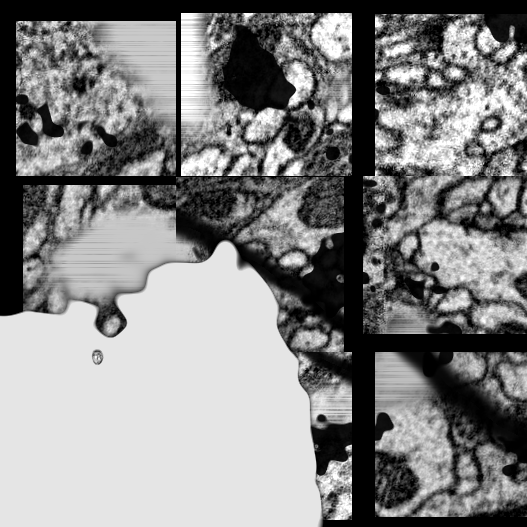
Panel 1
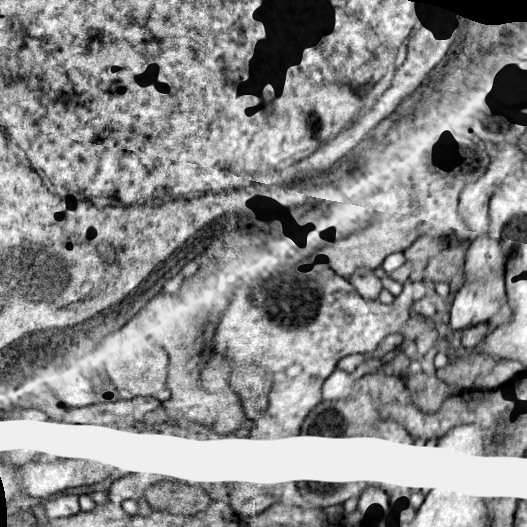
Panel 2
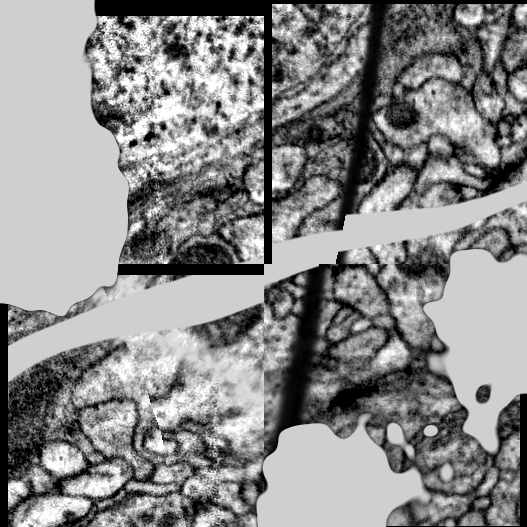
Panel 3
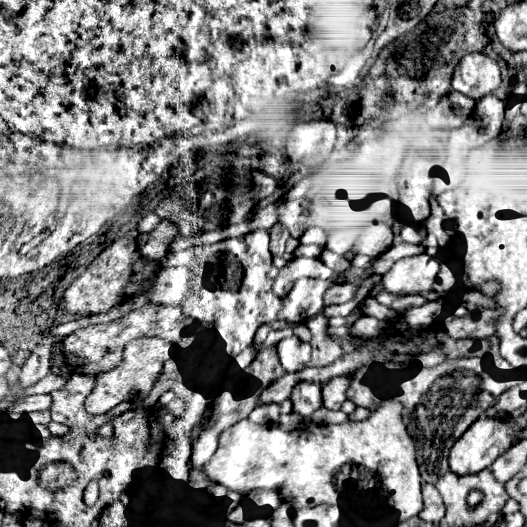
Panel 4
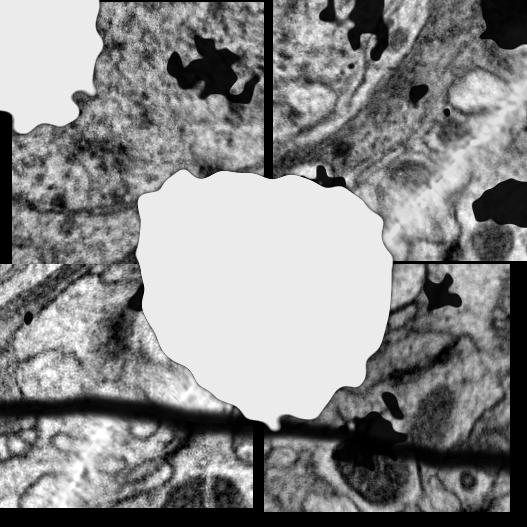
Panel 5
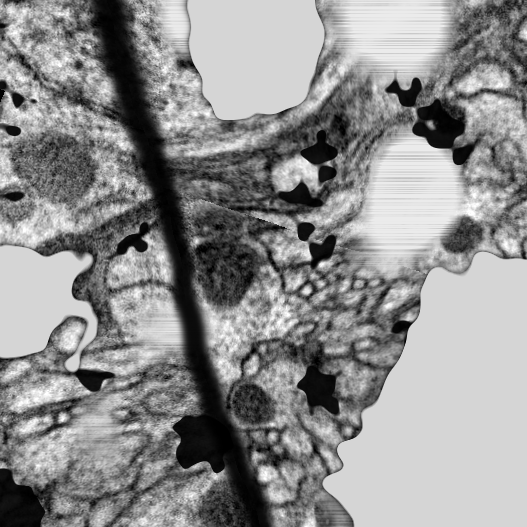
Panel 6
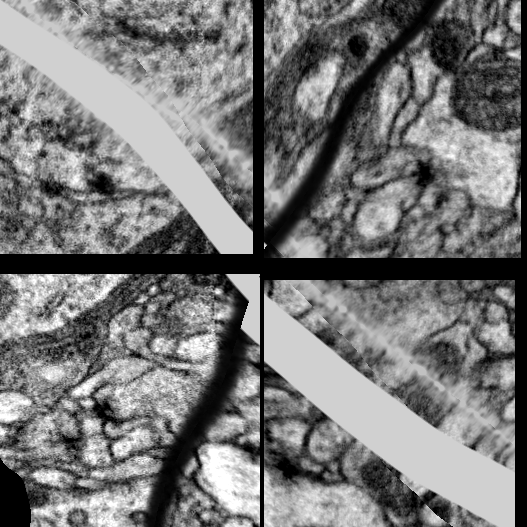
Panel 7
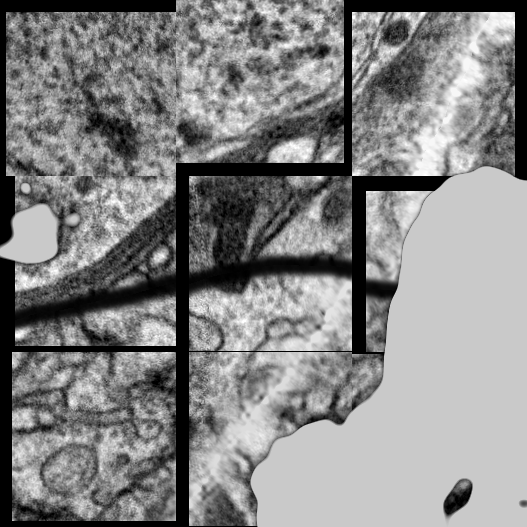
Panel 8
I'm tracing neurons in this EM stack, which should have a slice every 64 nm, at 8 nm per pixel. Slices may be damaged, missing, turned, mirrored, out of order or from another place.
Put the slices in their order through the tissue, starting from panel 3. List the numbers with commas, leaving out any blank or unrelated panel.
3, 6, 2, 5, 8, 4, 1, 7

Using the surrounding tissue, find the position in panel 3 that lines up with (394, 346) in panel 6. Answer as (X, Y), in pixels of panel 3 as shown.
(329, 361)

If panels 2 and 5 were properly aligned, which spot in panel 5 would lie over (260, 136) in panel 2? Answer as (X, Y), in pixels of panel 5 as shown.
(239, 133)

